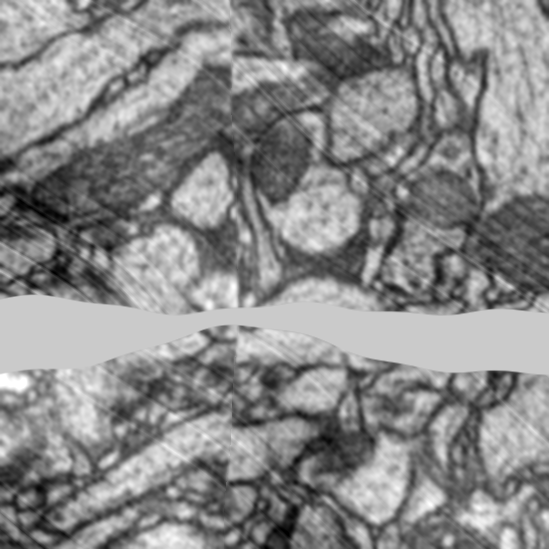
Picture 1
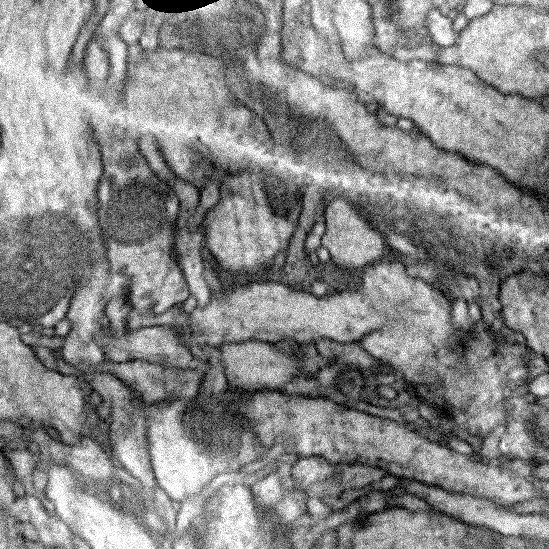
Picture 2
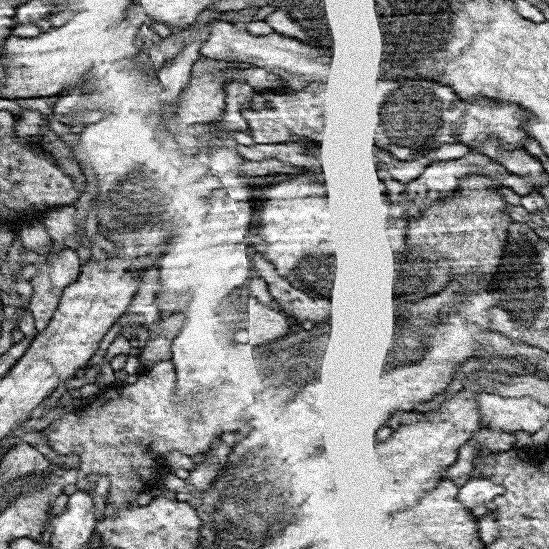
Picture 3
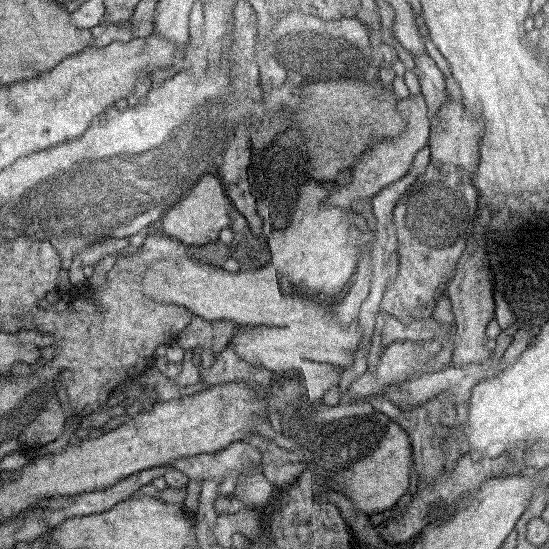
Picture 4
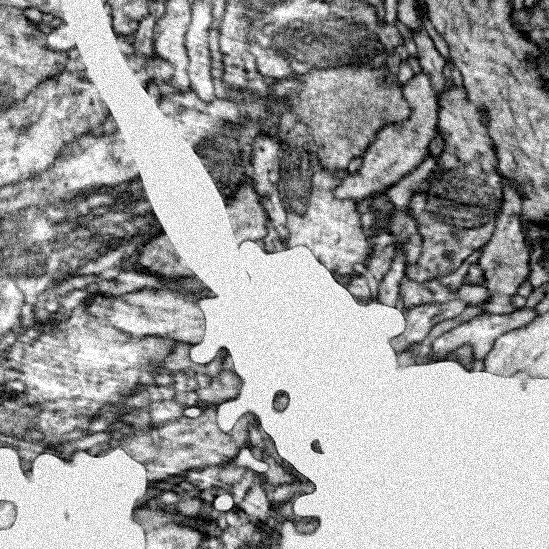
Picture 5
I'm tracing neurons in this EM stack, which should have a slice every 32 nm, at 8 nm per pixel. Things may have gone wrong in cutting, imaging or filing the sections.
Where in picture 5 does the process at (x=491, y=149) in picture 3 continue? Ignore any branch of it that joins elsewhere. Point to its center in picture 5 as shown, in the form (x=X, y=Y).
(x=431, y=62)

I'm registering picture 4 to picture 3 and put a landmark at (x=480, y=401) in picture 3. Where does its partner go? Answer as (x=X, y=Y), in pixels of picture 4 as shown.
(x=179, y=38)

